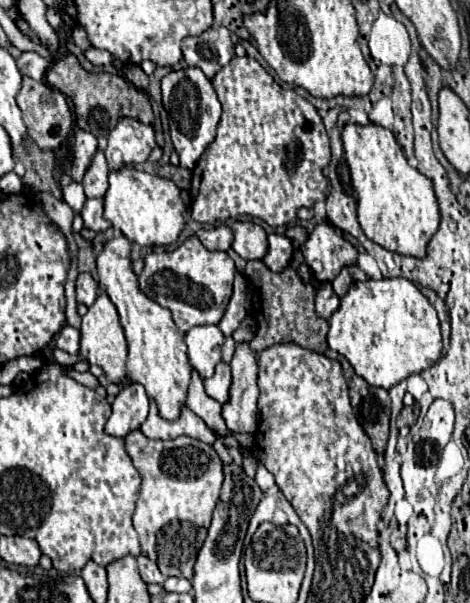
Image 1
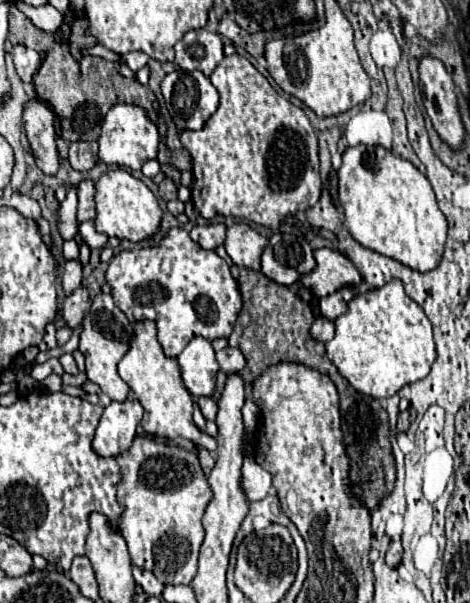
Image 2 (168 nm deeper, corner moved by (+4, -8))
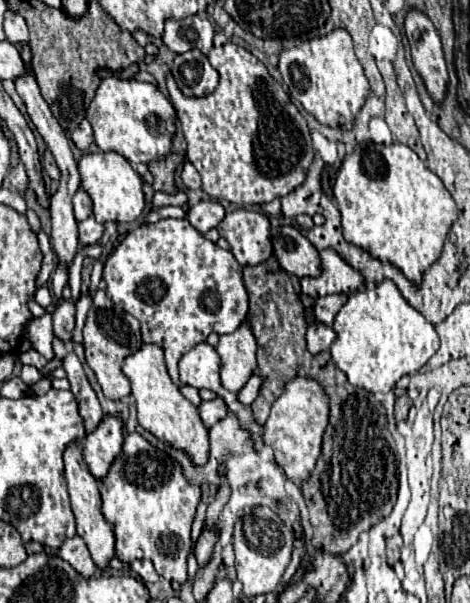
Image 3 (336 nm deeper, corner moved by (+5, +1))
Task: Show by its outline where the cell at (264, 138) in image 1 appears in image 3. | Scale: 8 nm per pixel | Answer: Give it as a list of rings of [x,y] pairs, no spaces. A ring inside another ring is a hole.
[[[227,42],[211,50],[211,64],[219,72],[219,86],[203,96],[191,98],[177,90],[175,78],[167,74],[167,90],[177,108],[181,130],[187,140],[187,160],[197,168],[203,178],[203,190],[215,200],[229,200],[233,204],[265,204],[273,198],[281,198],[303,184],[307,168],[313,160],[311,132],[305,118],[291,104],[283,86],[273,80],[267,68],[243,46]]]

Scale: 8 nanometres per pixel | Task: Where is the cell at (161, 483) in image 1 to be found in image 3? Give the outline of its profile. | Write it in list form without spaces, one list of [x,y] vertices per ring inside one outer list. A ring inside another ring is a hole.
[[[127,434],[121,454],[103,478],[101,500],[101,514],[115,530],[115,556],[121,562],[149,558],[163,578],[187,582],[189,532],[201,502],[201,488],[187,484],[181,466],[171,456],[153,448],[143,436]]]

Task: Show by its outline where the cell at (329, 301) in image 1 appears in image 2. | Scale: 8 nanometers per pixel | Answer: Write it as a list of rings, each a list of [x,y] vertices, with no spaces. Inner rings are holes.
[[[316,317],[312,329],[310,329],[312,337],[318,339],[318,341],[330,341],[332,335],[334,335],[334,323],[328,319],[328,317]]]

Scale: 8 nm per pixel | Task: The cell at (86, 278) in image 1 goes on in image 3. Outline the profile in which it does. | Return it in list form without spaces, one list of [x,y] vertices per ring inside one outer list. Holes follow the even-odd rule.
[[[65,300],[61,306],[57,306],[53,314],[53,334],[65,342],[65,346],[71,346],[71,334],[75,326],[75,302]]]

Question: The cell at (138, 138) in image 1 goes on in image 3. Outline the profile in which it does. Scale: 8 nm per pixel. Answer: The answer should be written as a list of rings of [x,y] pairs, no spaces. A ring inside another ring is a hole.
[[[117,76],[103,78],[91,106],[87,120],[93,128],[95,144],[101,150],[115,150],[131,164],[149,164],[173,152],[173,138],[177,132],[177,114],[171,100],[151,82],[123,80]]]

